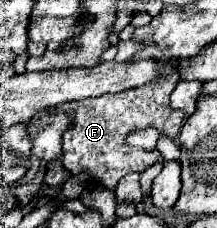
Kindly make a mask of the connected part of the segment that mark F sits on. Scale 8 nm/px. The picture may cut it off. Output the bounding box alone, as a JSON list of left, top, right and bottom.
[57,74,185,188]

